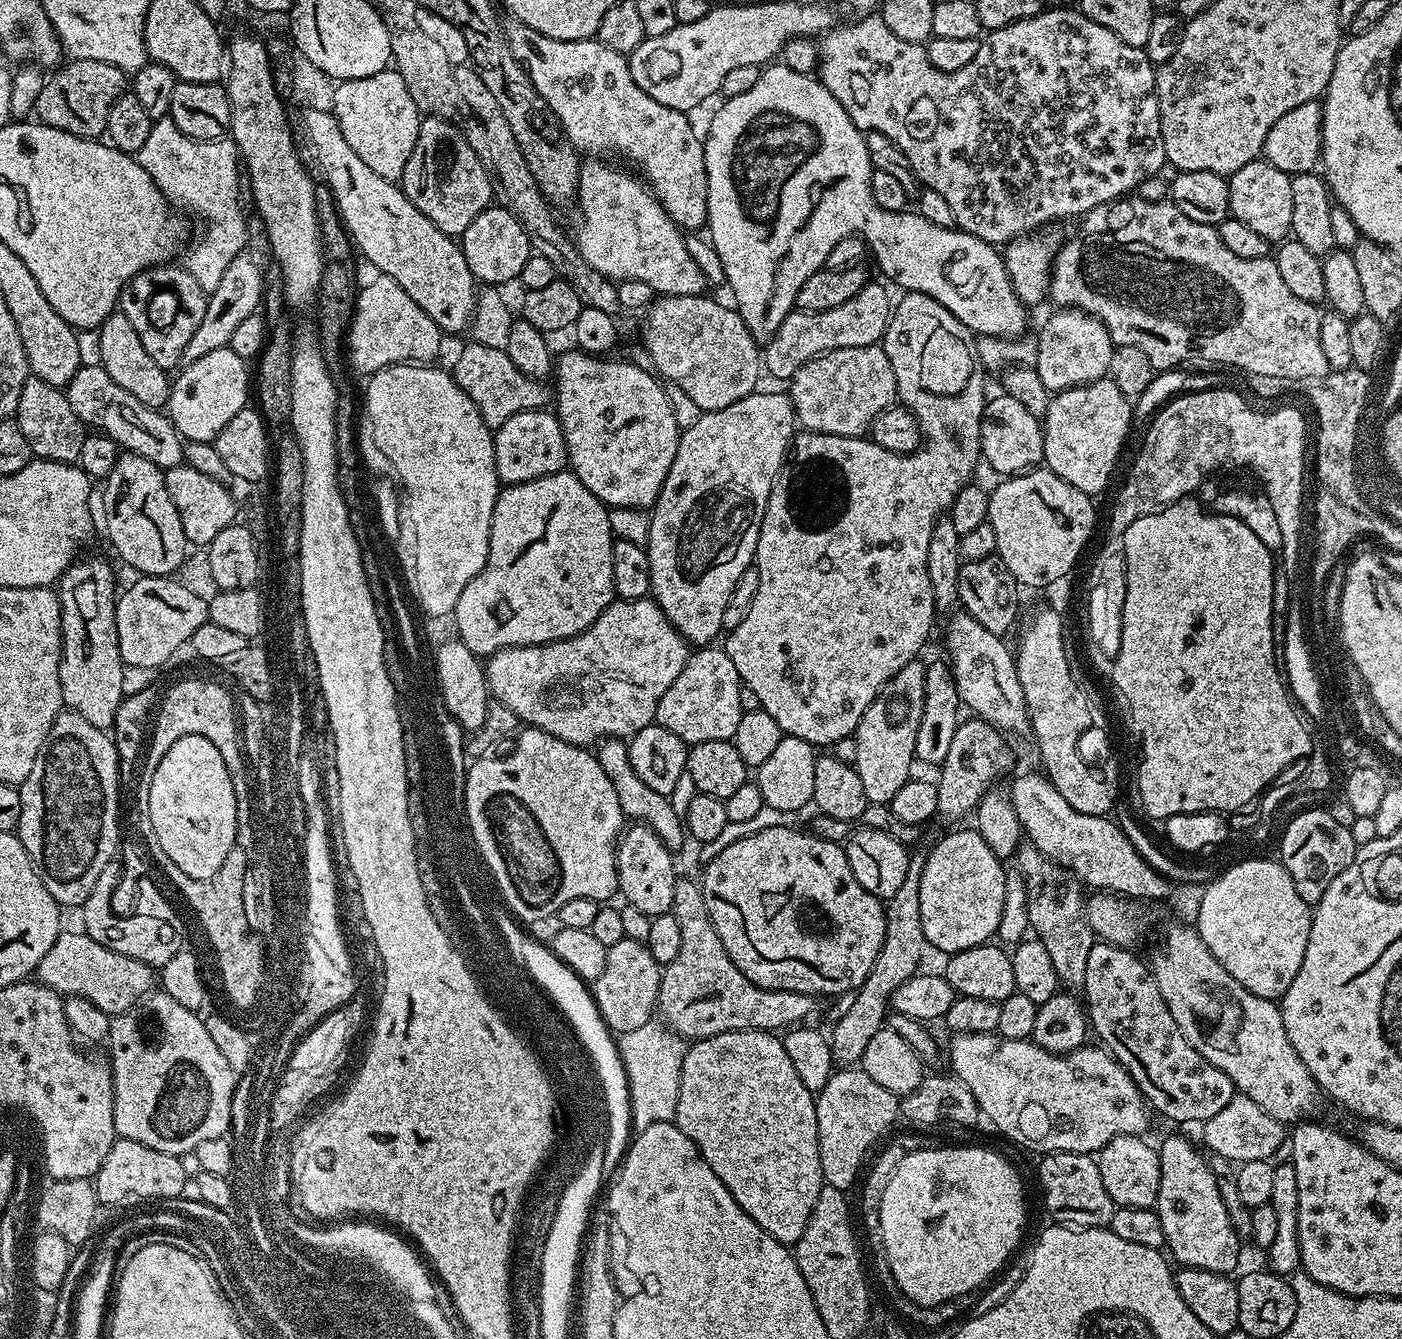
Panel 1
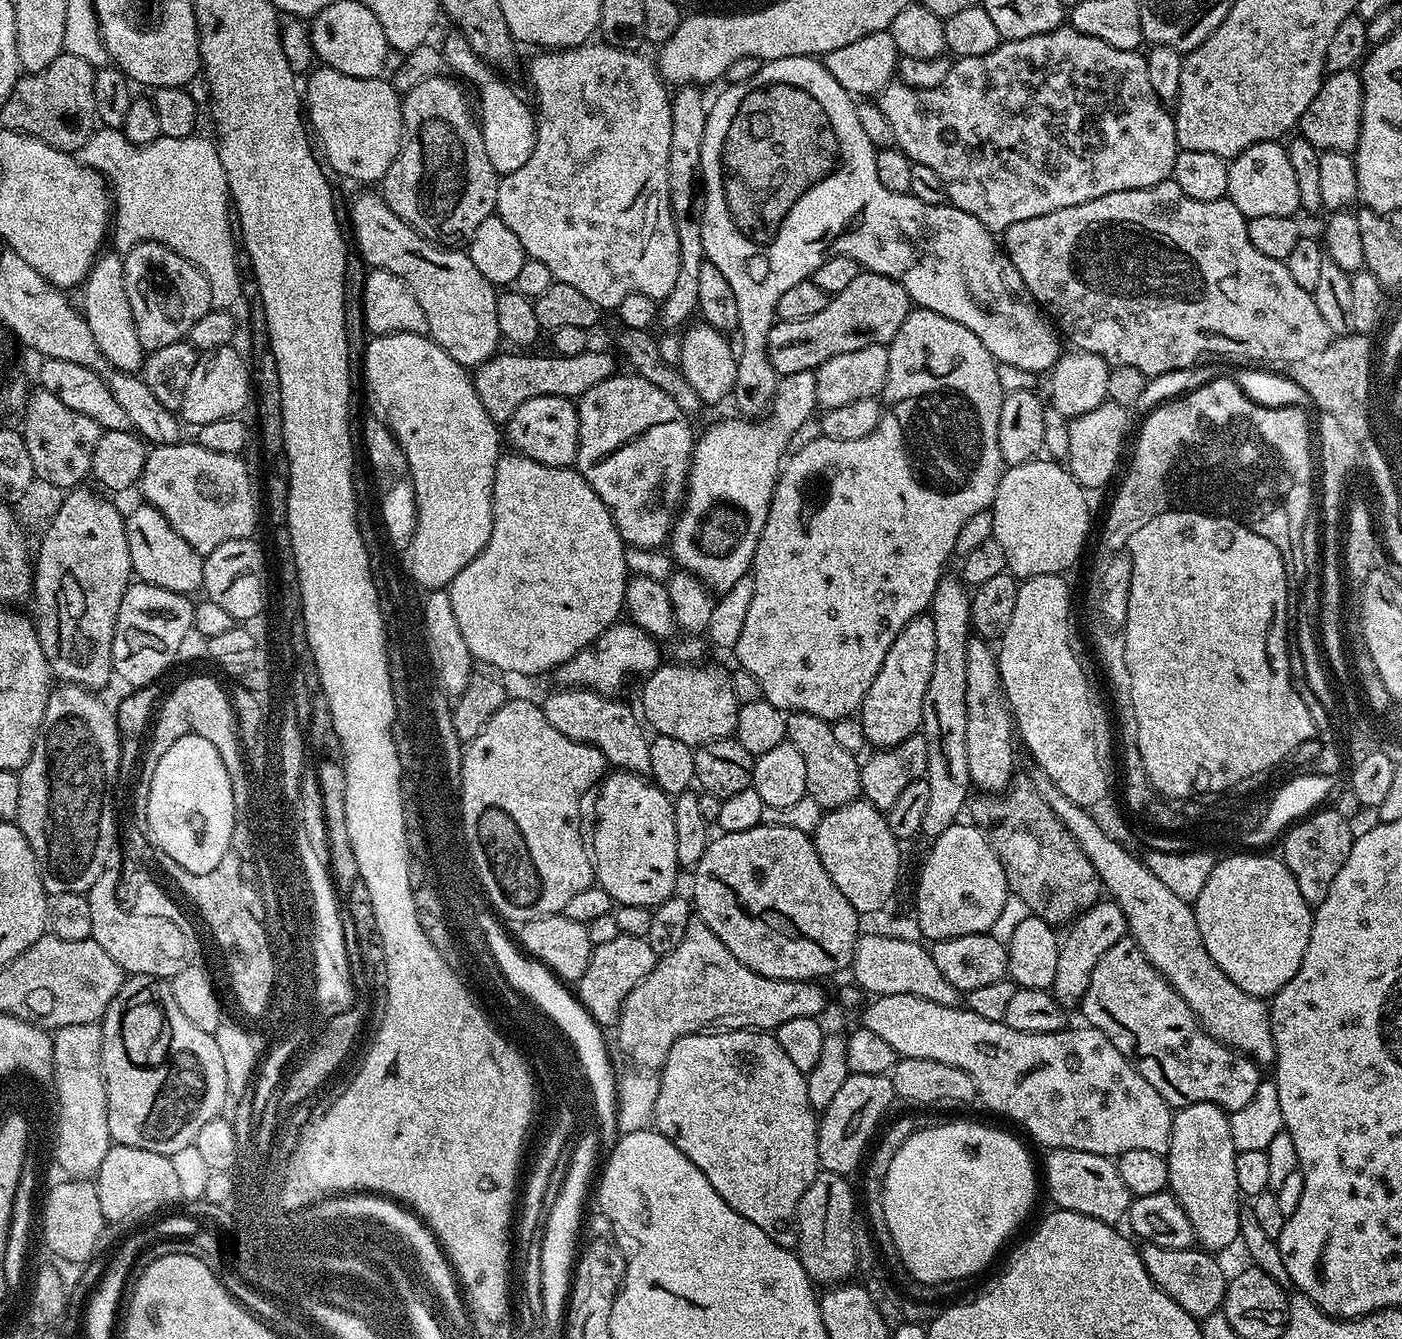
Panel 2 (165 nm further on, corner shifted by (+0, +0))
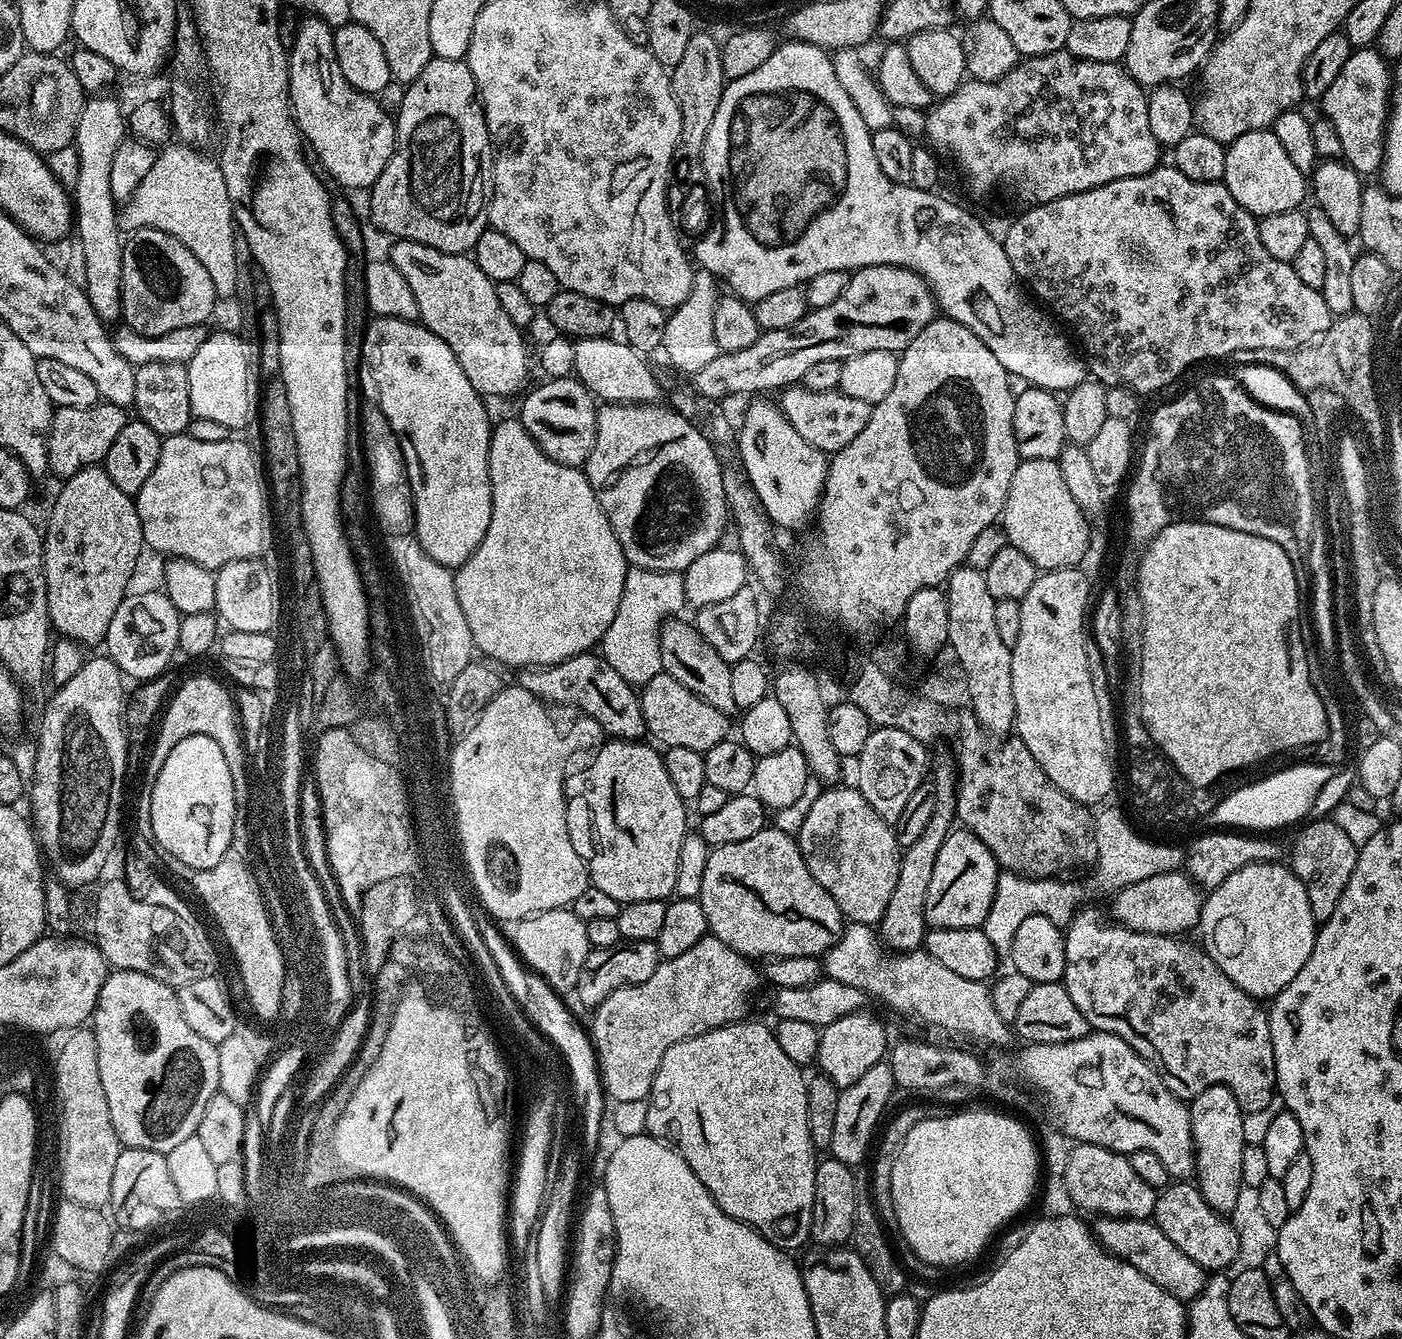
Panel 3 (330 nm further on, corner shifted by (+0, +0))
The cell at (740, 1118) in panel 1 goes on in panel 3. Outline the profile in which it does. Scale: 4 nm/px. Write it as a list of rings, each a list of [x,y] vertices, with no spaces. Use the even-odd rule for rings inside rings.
[[[737,1022],[725,1024],[722,1028],[715,1028],[709,1032],[698,1034],[694,1038],[686,1038],[666,1054],[662,1054],[662,1062],[652,1079],[652,1090],[648,1093],[648,1109],[646,1110],[647,1135],[663,1140],[675,1147],[680,1157],[694,1170],[698,1182],[706,1186],[706,1190],[714,1198],[714,1202],[730,1218],[741,1220],[744,1224],[751,1224],[757,1232],[763,1232],[768,1241],[775,1248],[793,1250],[800,1248],[804,1243],[809,1243],[812,1234],[812,1207],[814,1206],[814,1174],[818,1163],[818,1150],[812,1144],[810,1138],[810,1126],[808,1125],[808,1081],[806,1072],[801,1065],[790,1062],[790,1057],[778,1046],[778,1038],[771,1027],[764,1024],[748,1024],[749,1022]]]

